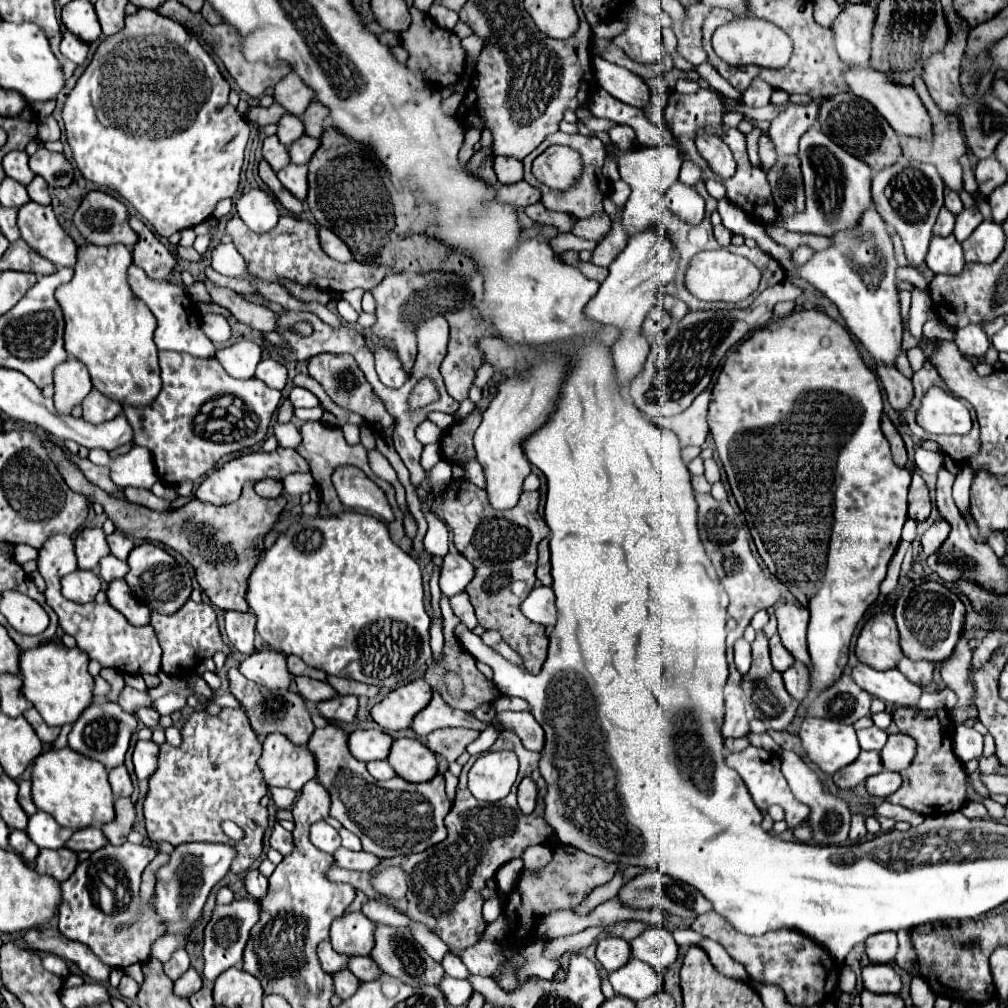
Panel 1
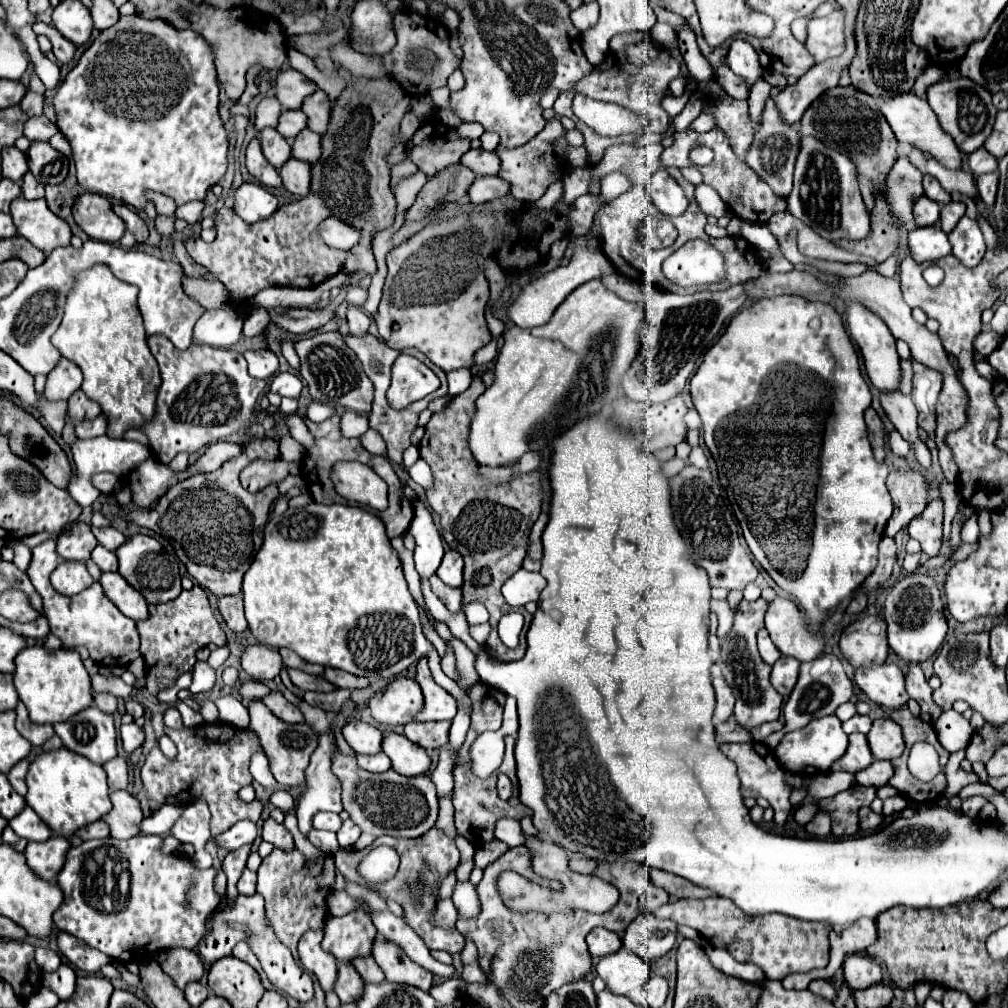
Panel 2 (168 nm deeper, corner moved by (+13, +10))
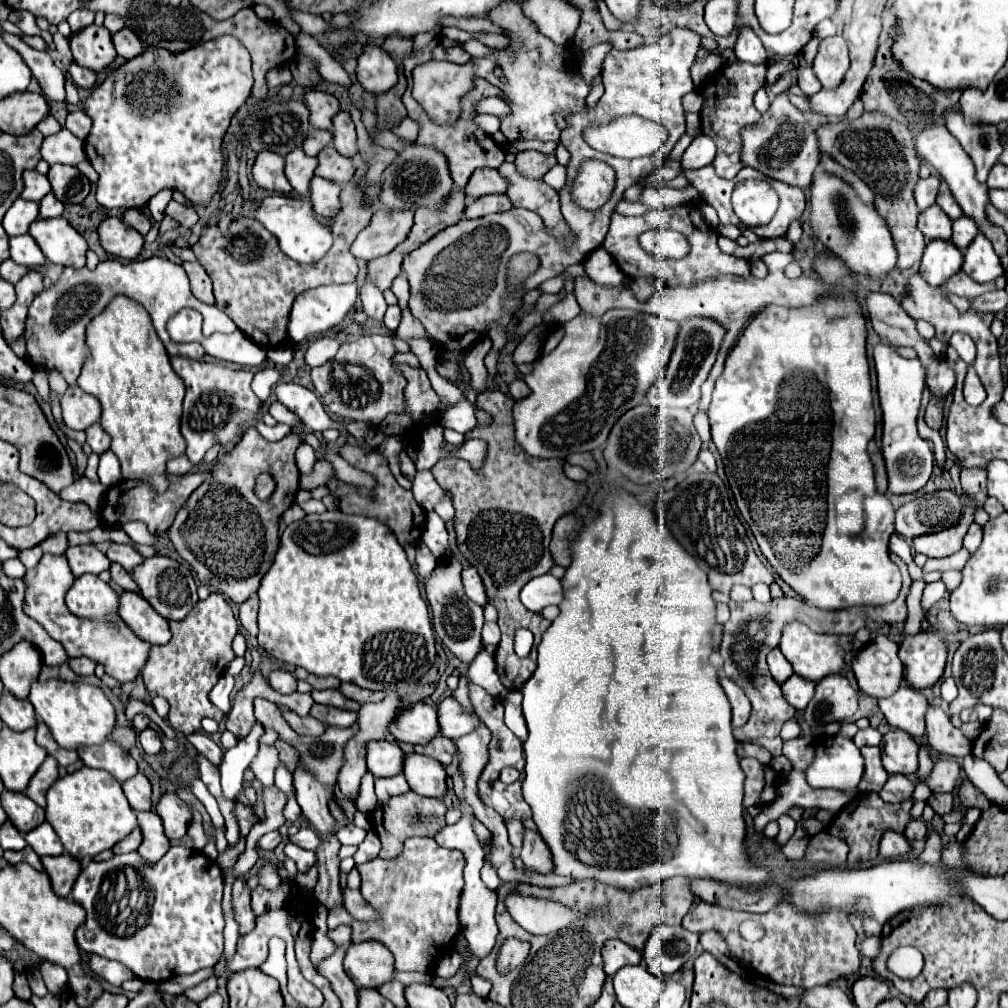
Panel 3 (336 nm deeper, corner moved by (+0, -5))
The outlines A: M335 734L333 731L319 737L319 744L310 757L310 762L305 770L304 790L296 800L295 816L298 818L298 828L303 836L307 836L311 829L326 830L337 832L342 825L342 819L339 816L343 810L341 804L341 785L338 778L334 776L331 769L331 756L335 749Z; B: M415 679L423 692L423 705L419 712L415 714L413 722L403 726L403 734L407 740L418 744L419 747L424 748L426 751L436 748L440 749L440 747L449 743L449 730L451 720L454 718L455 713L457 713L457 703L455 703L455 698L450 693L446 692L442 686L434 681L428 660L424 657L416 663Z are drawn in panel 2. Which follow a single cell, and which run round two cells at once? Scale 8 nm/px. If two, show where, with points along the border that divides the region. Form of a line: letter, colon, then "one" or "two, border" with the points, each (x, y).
A: two, border (337, 812), (332, 810), (316, 812), (311, 817), (311, 828)
B: two, border (413, 721), (432, 720), (450, 721)

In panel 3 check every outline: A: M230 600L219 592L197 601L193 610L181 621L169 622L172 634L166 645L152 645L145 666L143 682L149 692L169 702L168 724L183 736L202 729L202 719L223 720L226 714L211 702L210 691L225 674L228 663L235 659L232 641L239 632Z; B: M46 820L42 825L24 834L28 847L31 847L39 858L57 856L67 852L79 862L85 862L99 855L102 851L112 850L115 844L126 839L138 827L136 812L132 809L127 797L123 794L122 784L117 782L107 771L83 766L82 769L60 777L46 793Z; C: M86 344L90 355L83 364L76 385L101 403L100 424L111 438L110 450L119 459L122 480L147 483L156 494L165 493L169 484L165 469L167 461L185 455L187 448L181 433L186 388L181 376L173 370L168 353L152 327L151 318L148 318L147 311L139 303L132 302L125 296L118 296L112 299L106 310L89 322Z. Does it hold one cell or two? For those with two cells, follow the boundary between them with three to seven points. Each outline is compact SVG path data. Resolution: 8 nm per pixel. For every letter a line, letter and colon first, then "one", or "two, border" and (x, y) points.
A: one
B: two, border (45, 820), (52, 826), (64, 851)
C: one

